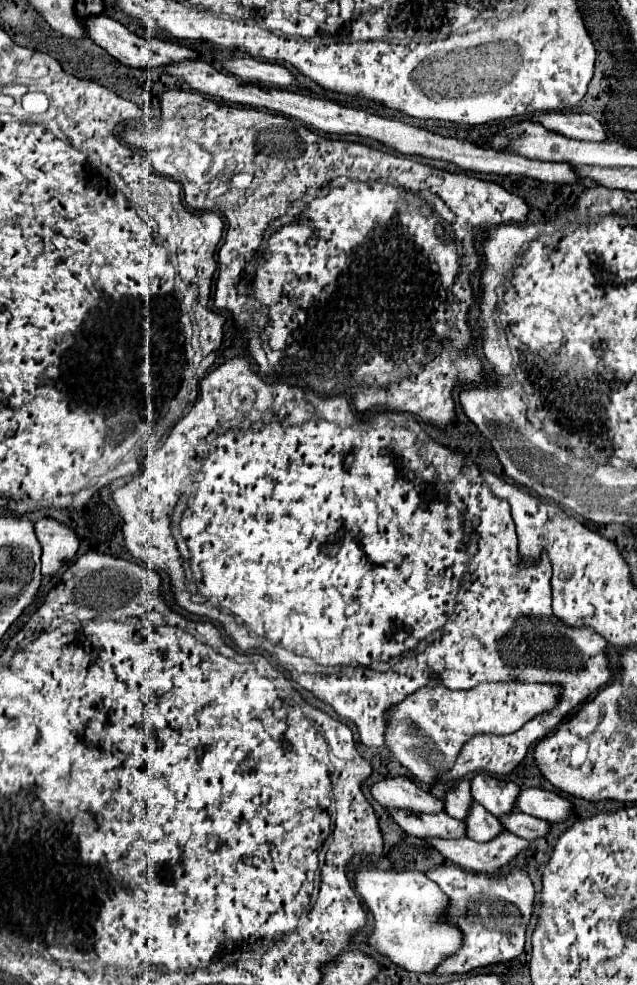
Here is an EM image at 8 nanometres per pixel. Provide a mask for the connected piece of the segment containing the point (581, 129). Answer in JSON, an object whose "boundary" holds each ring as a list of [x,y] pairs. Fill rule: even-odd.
{"boundary":[[[550,112],[532,118],[534,122],[542,122],[548,130],[554,130],[572,140],[594,140],[604,142],[606,130],[604,126],[590,114],[572,114],[572,112]]]}

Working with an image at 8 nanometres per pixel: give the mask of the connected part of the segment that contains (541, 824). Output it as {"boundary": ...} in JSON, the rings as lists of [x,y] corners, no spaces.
{"boundary":[[[520,812],[502,816],[502,824],[506,826],[508,832],[512,832],[520,838],[526,838],[530,842],[536,842],[538,838],[542,838],[550,832],[550,822],[548,820],[538,820],[530,814],[520,814]]]}

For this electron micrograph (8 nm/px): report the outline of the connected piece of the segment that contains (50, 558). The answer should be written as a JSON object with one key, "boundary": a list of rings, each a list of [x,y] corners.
{"boundary":[[[42,518],[34,524],[42,544],[42,574],[54,574],[64,564],[70,564],[78,552],[78,538],[72,528],[54,518]]]}

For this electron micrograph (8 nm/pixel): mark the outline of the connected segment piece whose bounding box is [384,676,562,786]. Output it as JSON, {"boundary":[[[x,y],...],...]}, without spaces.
{"boundary":[[[440,676],[432,678],[436,686],[424,686],[410,694],[406,700],[390,706],[386,712],[386,748],[392,758],[408,768],[422,784],[434,786],[438,776],[450,770],[462,746],[478,734],[504,736],[520,730],[532,718],[558,706],[562,696],[560,684],[544,682],[482,682],[470,690],[450,690],[442,684]]]}

